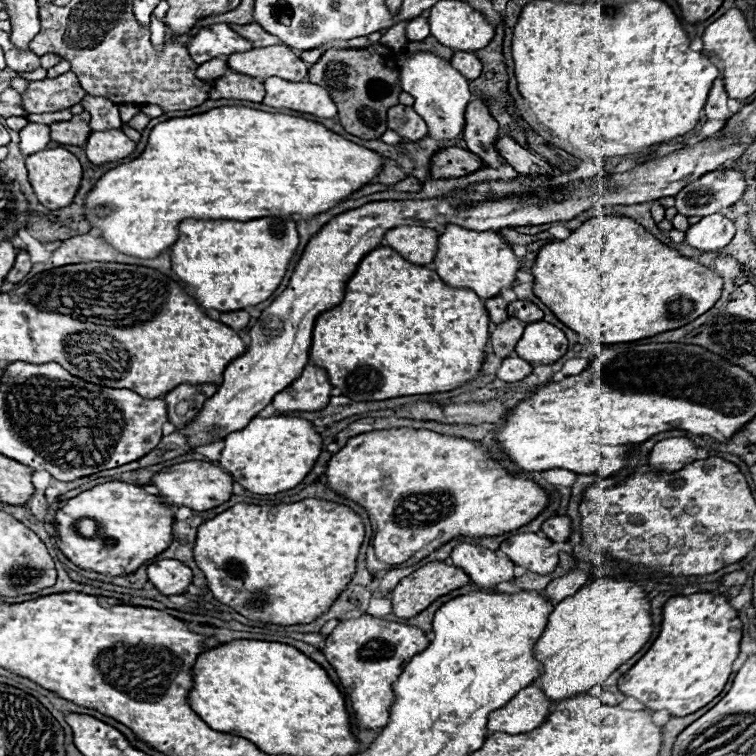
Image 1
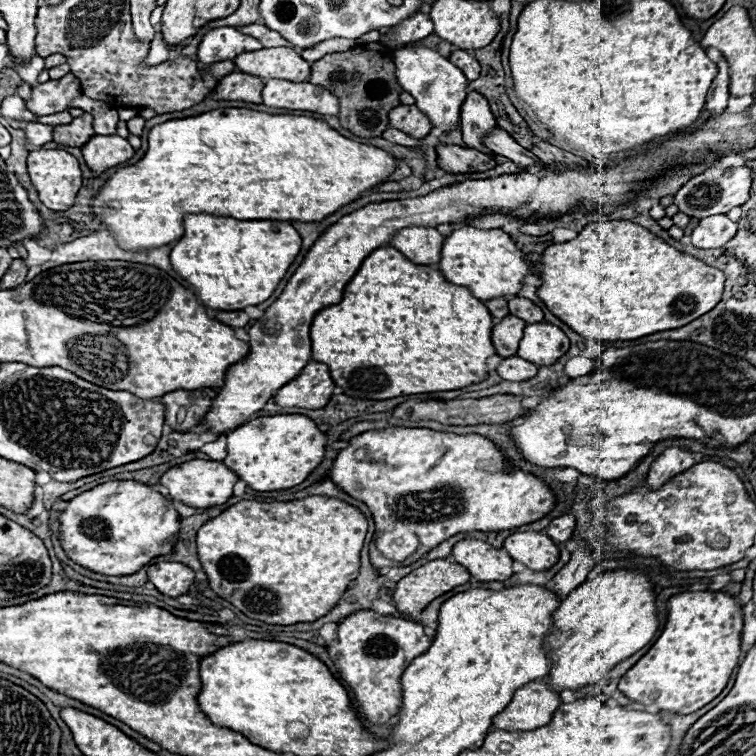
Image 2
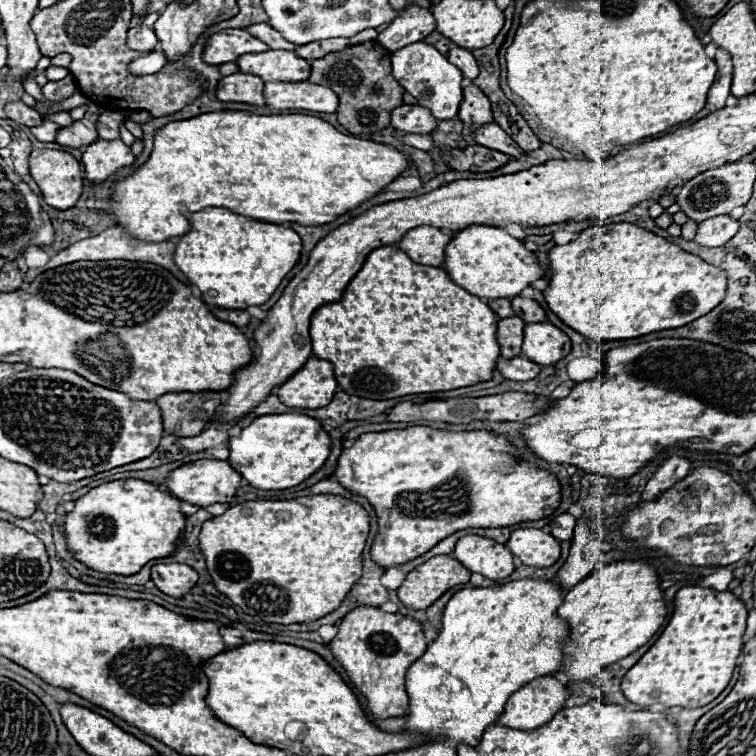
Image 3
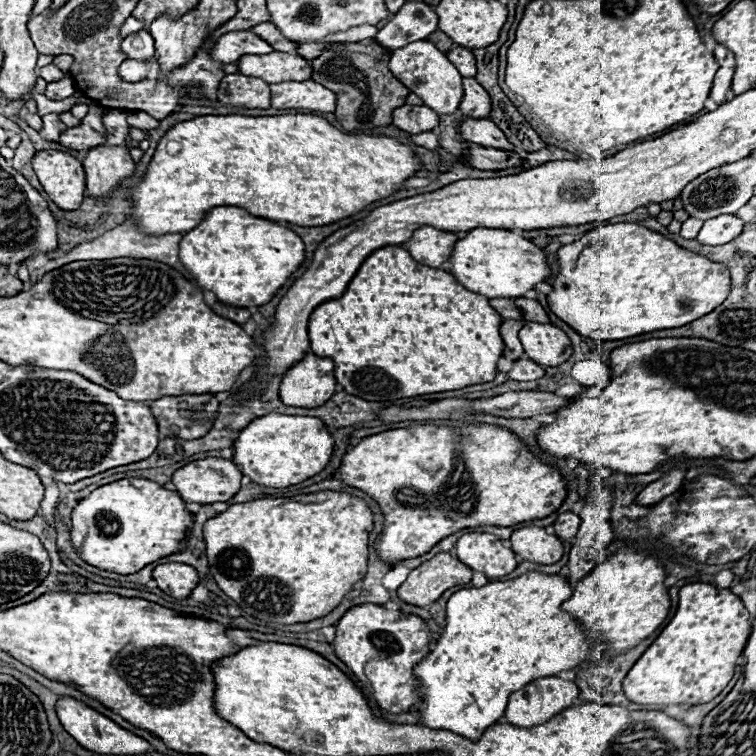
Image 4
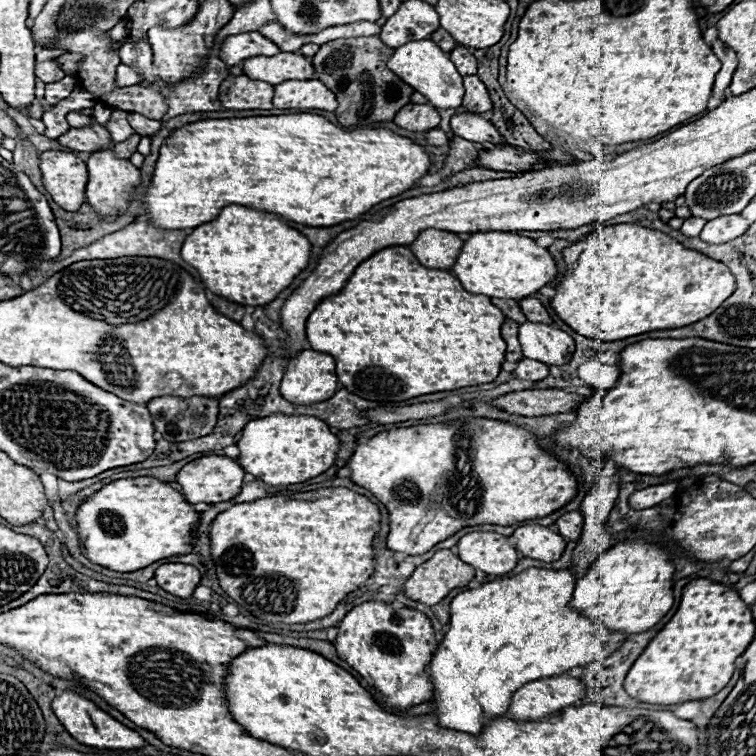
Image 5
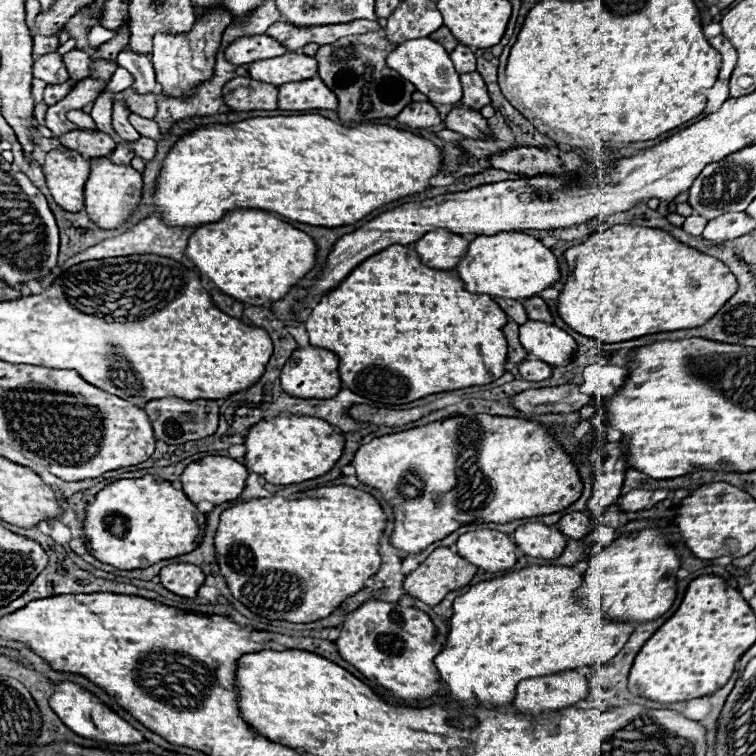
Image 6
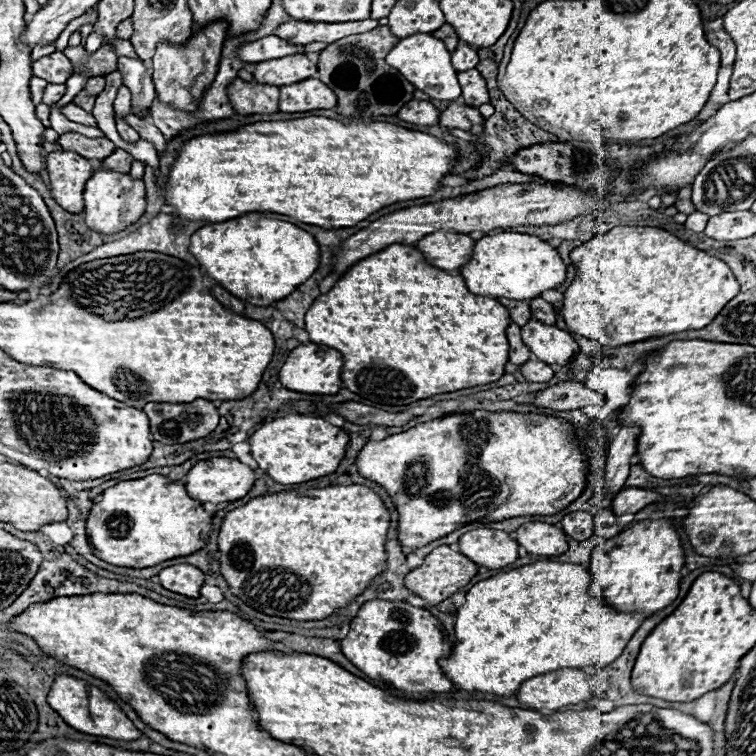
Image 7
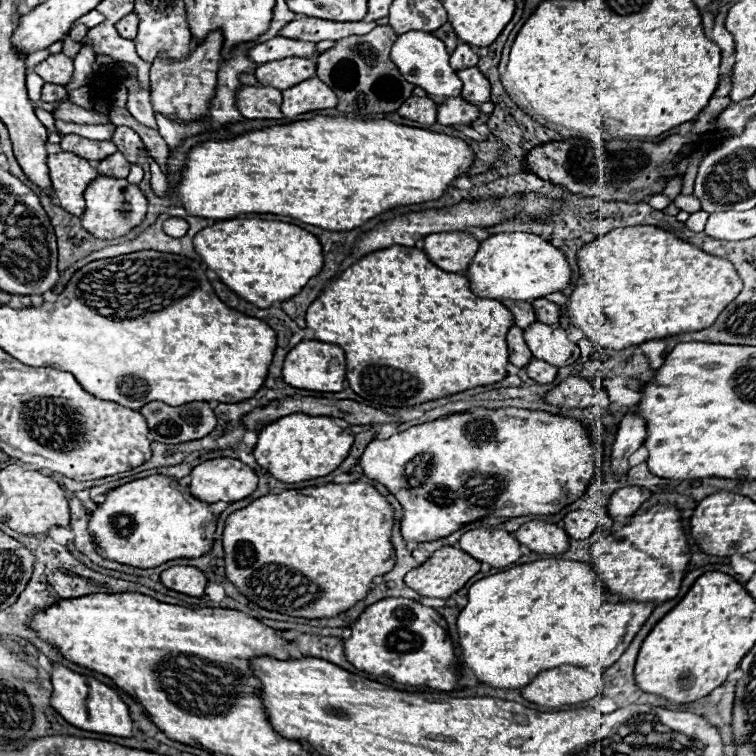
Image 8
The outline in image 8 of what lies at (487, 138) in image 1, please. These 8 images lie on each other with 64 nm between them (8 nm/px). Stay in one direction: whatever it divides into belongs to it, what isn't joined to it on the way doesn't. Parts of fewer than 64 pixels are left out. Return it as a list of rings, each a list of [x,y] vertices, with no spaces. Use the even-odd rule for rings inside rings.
[[[476,66],[458,70],[458,78],[464,82],[460,94],[464,100],[468,100],[470,104],[482,104],[490,100],[490,82],[482,76],[482,72]]]

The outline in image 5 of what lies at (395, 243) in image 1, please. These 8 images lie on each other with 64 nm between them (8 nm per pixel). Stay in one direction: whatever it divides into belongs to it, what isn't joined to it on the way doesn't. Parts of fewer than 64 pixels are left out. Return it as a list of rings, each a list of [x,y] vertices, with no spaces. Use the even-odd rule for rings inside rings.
[[[424,230],[414,240],[414,244],[410,244],[410,248],[424,266],[446,270],[446,268],[454,266],[456,258],[460,256],[462,244],[464,244],[464,240],[460,240],[452,232]]]

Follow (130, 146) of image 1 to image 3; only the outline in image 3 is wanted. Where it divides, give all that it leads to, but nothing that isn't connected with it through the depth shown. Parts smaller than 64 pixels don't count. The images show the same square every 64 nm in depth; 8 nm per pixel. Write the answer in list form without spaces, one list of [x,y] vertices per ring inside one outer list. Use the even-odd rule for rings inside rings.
[[[96,140],[82,154],[82,164],[86,168],[86,178],[90,184],[102,184],[122,168],[132,166],[132,162],[134,154],[130,152],[130,146],[122,144],[122,140]]]

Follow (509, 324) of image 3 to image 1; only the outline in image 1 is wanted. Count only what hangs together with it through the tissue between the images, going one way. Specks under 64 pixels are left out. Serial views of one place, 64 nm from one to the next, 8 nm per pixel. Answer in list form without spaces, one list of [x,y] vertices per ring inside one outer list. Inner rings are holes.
[[[510,318],[510,320],[504,320],[502,324],[496,326],[496,330],[490,334],[490,340],[492,340],[492,348],[494,348],[494,354],[498,358],[506,358],[514,352],[518,340],[522,338],[522,332],[524,332],[524,322],[518,320],[518,318]]]

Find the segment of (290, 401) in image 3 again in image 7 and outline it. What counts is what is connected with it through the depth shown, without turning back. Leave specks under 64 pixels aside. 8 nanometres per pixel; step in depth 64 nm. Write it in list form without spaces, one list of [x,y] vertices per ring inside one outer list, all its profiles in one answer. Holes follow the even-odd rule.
[[[314,342],[300,344],[288,354],[288,358],[280,370],[280,382],[288,390],[296,390],[296,392],[336,394],[342,386],[342,378],[340,378],[342,366],[344,366],[344,360],[342,360],[342,354],[338,350],[328,348],[328,346],[320,346]]]

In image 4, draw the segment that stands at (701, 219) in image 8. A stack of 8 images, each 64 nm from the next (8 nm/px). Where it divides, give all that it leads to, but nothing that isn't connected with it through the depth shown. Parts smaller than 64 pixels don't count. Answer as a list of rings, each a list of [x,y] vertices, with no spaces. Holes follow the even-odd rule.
[[[688,218],[686,222],[682,222],[680,234],[682,234],[684,238],[696,238],[698,232],[700,232],[700,228],[702,228],[702,222],[700,222],[698,218]]]

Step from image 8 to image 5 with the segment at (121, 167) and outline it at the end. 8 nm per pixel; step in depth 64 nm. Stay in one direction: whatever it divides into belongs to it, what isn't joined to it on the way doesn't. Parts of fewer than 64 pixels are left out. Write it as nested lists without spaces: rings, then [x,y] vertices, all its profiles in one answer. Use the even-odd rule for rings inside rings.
[[[134,134],[134,136],[130,136],[128,140],[124,140],[124,142],[120,142],[120,144],[114,144],[114,154],[116,156],[126,156],[126,158],[130,158],[134,152],[136,152],[136,146],[138,146],[138,140],[140,140],[142,136],[138,136],[138,134]]]

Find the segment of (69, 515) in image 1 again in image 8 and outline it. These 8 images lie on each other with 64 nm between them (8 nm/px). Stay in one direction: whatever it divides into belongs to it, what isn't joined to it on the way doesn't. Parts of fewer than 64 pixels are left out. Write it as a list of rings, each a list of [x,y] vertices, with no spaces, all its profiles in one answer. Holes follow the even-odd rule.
[[[156,474],[128,482],[106,494],[106,502],[98,504],[92,512],[88,528],[104,558],[134,568],[156,568],[168,560],[210,552],[214,546],[216,514],[210,512],[210,504],[194,498],[188,486],[176,478]]]

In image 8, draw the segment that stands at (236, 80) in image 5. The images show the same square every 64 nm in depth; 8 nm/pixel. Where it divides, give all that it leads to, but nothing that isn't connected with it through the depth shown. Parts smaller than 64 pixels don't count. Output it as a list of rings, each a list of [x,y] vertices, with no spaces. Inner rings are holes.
[[[242,86],[236,94],[238,110],[244,118],[256,120],[256,118],[282,118],[280,104],[282,94],[276,88],[270,86]]]

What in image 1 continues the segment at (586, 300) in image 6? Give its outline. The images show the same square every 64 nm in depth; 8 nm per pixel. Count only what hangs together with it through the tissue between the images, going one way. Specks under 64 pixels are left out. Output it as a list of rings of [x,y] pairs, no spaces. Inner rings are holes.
[[[598,215],[586,220],[564,242],[554,242],[538,252],[534,274],[534,294],[576,334],[602,344],[634,342],[666,330],[676,330],[708,312],[722,294],[718,272],[682,256],[654,238],[644,226],[630,218]]]

